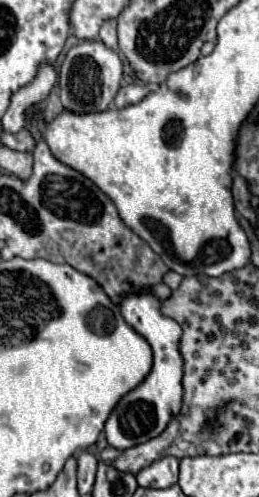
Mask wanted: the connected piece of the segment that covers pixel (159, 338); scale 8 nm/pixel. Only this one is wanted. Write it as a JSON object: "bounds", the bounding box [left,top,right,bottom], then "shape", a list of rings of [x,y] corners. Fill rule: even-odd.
{"bounds":[104,291,182,451],"shape":[[[144,291],[128,293],[122,297],[118,307],[120,307],[120,313],[126,319],[126,323],[130,327],[134,327],[150,343],[152,353],[154,353],[152,369],[146,375],[146,379],[118,401],[118,405],[112,409],[110,417],[104,425],[108,445],[124,451],[128,447],[134,447],[136,443],[146,443],[148,439],[154,439],[156,435],[160,435],[160,431],[164,431],[164,427],[168,425],[168,419],[172,419],[172,415],[180,413],[182,359],[180,359],[180,351],[178,351],[180,325],[174,319],[160,315],[160,301],[156,297],[152,297]]]}

